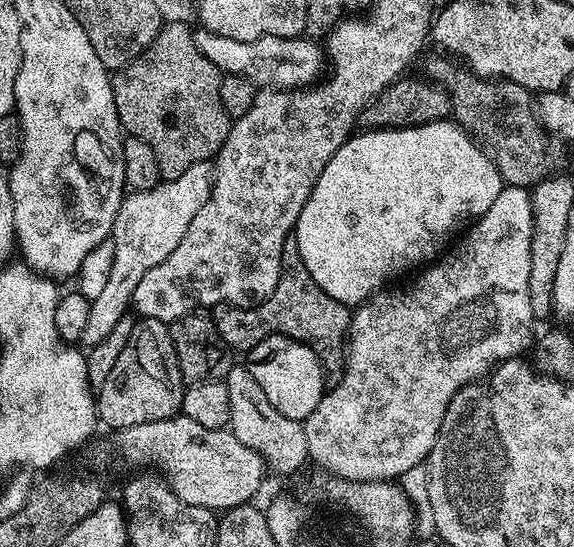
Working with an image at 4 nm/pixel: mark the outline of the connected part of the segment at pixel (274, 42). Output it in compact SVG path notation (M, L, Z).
M198 28L195 32L198 50L220 72L230 76L250 79L262 88L306 88L320 78L325 55L316 42L305 37L281 37L262 35L255 40L237 40L229 36L213 35L208 29Z

